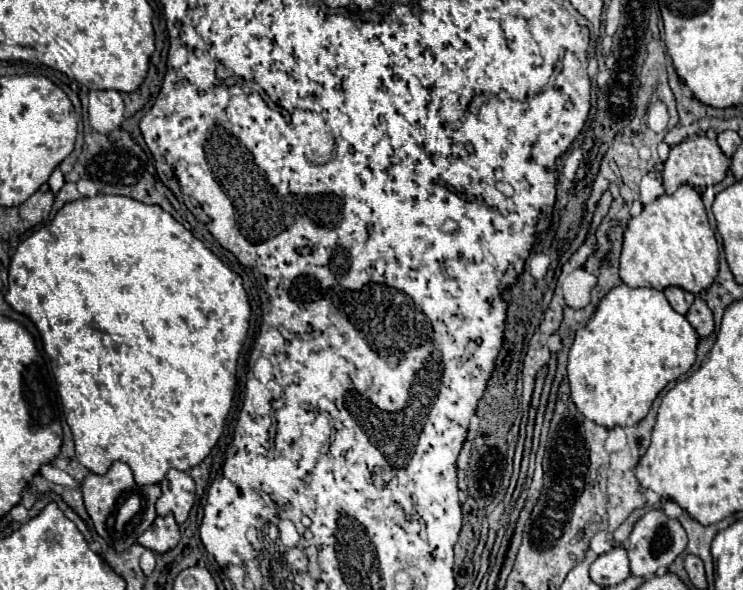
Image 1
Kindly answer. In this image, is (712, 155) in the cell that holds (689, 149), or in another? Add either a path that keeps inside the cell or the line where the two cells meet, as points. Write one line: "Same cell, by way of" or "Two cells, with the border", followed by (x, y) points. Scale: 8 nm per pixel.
Same cell, by way of (713, 153)

